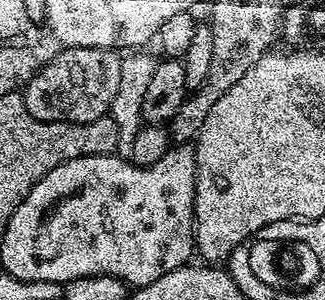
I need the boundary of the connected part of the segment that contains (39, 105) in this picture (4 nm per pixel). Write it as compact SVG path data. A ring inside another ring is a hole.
M67 47L60 51L50 63L41 67L25 84L21 96L27 111L36 120L44 123L86 123L104 118L118 93L122 56L107 47Z

